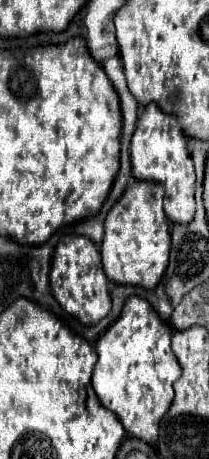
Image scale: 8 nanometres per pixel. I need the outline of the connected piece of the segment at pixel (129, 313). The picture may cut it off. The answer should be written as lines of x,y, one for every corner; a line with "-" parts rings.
130,297
118,321
96,343
98,363
92,373
92,387
100,403
118,415
124,429
146,443
156,443
158,423
174,399
172,385
182,375
178,359
170,349
170,337
172,329
158,317
152,305
142,297

